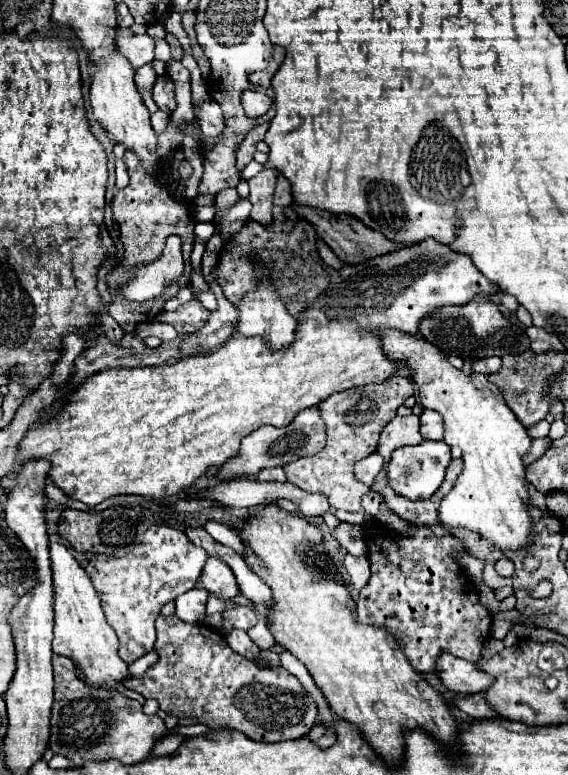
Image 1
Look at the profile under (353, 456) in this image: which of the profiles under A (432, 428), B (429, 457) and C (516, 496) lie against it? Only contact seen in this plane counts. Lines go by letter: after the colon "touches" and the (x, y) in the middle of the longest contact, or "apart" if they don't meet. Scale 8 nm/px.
A: apart
B: apart
C: touches (414, 385)

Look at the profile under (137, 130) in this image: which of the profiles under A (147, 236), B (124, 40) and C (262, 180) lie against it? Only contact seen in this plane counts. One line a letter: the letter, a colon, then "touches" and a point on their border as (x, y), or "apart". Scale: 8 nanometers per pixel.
A: touches (138, 158)
B: touches (126, 59)
C: apart

